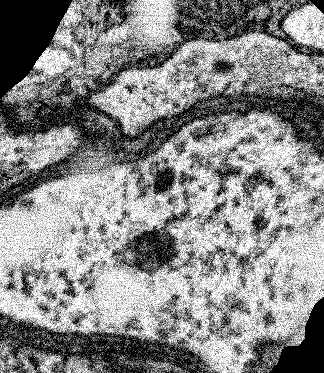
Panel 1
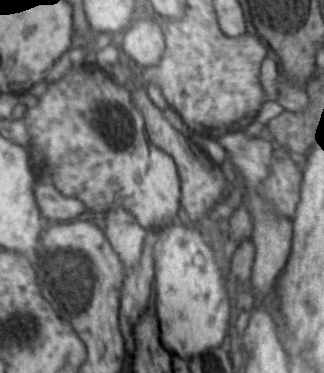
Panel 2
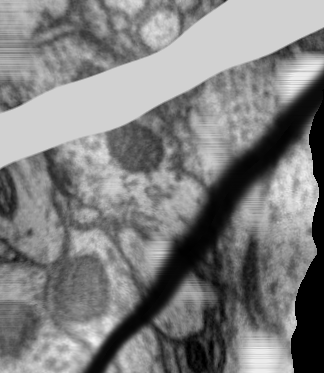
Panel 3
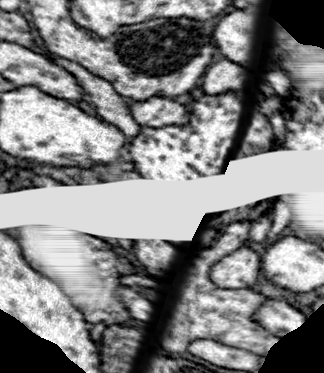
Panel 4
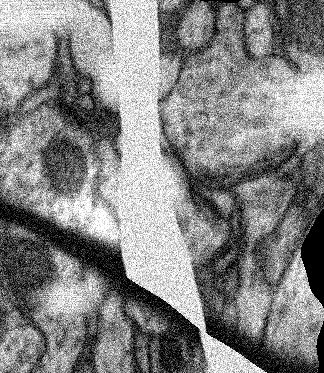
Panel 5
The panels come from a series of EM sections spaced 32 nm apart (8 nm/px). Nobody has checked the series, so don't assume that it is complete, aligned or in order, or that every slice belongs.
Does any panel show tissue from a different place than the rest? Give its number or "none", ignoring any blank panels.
1

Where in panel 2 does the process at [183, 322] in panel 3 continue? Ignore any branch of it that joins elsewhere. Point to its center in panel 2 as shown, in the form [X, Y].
[194, 313]

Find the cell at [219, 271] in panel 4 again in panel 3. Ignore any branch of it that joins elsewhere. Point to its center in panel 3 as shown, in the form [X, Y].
[162, 31]

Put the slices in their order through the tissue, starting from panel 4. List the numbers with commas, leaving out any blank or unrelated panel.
4, 2, 5, 3

